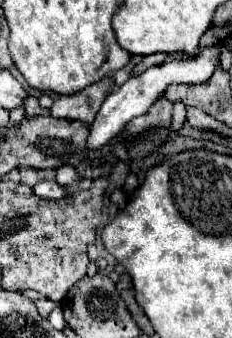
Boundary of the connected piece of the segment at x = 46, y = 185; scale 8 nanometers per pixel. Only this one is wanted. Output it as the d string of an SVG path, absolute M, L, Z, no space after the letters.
M44 180L44 182L38 182L34 188L32 188L32 192L36 194L36 196L44 199L60 199L67 196L68 192L64 190L64 188L60 188L58 184L56 184L56 180Z

